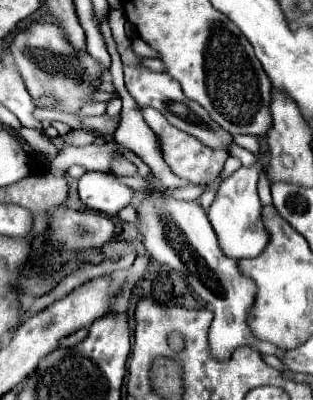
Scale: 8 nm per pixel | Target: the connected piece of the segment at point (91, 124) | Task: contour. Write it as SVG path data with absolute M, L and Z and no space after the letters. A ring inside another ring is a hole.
M99 115L99 117L85 117L81 123L85 131L99 131L103 135L113 135L119 125L119 119L113 121L107 115Z

